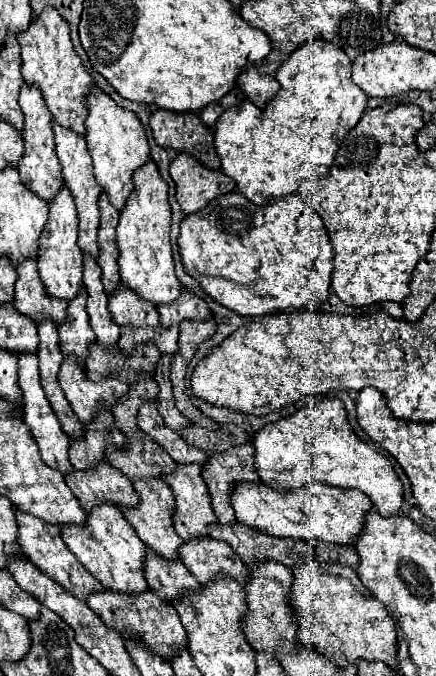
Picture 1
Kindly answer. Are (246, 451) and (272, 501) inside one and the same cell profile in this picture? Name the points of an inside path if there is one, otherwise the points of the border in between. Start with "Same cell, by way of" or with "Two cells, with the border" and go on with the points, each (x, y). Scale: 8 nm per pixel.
Two cells, with the border (237, 521), (235, 510), (231, 503), (231, 495), (234, 494), (235, 487), (242, 486), (243, 483), (260, 483), (261, 481)

